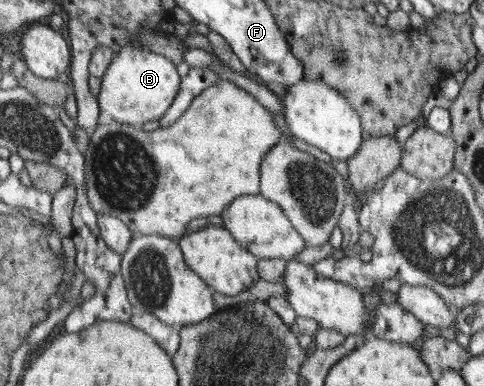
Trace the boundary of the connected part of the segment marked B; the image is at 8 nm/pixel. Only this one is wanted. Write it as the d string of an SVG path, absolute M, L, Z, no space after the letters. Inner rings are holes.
M130 44L113 58L101 83L101 92L97 97L99 109L109 121L138 128L148 121L162 119L169 112L181 90L181 83L182 77L170 59L143 46Z

